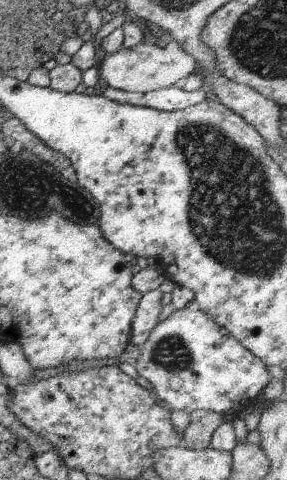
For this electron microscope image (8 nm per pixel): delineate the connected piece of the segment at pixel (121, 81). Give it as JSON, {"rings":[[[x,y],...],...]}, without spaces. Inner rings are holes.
{"rings":[[[168,39],[166,47],[139,42],[132,48],[123,48],[113,55],[100,53],[97,67],[101,72],[101,83],[109,88],[126,92],[154,92],[161,88],[181,85],[188,75],[198,69],[198,61],[175,41]]]}

